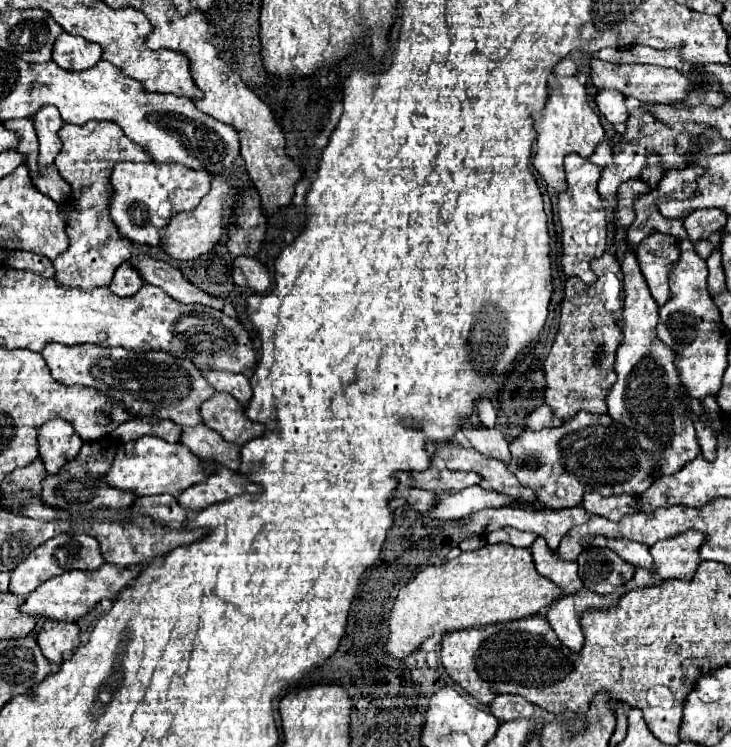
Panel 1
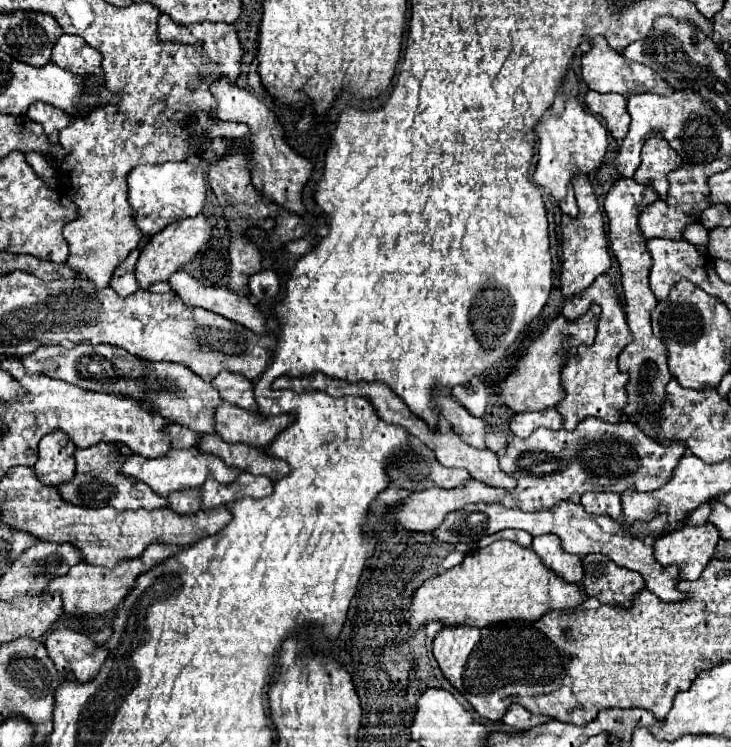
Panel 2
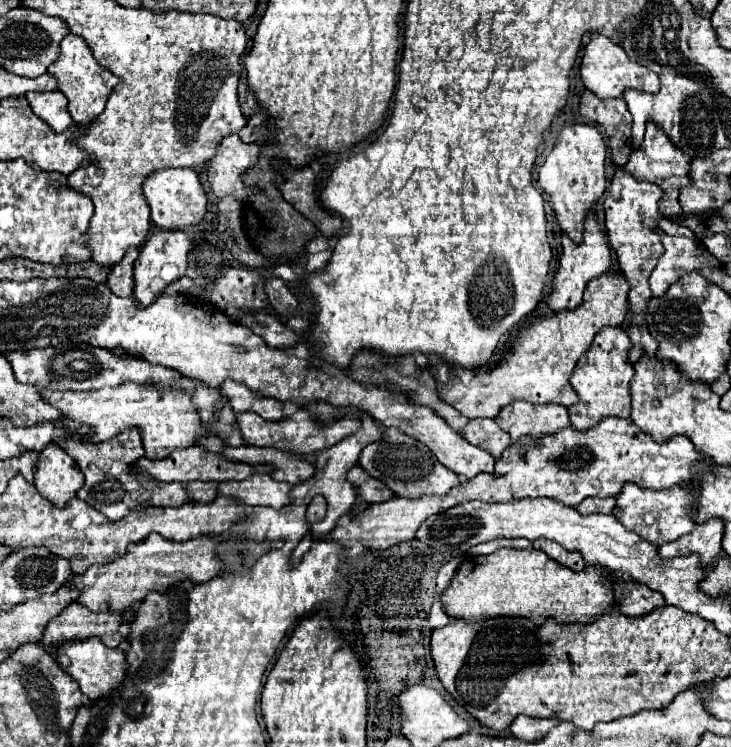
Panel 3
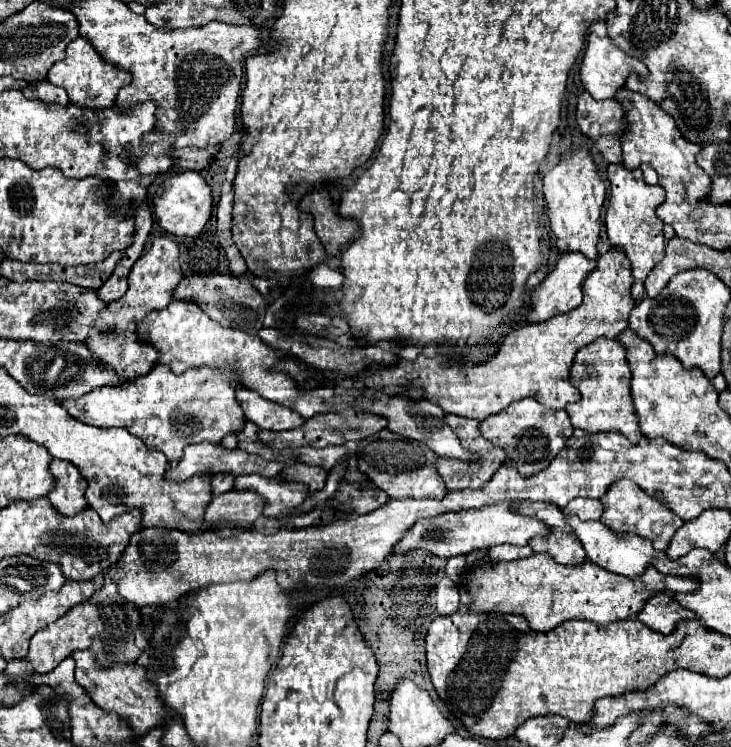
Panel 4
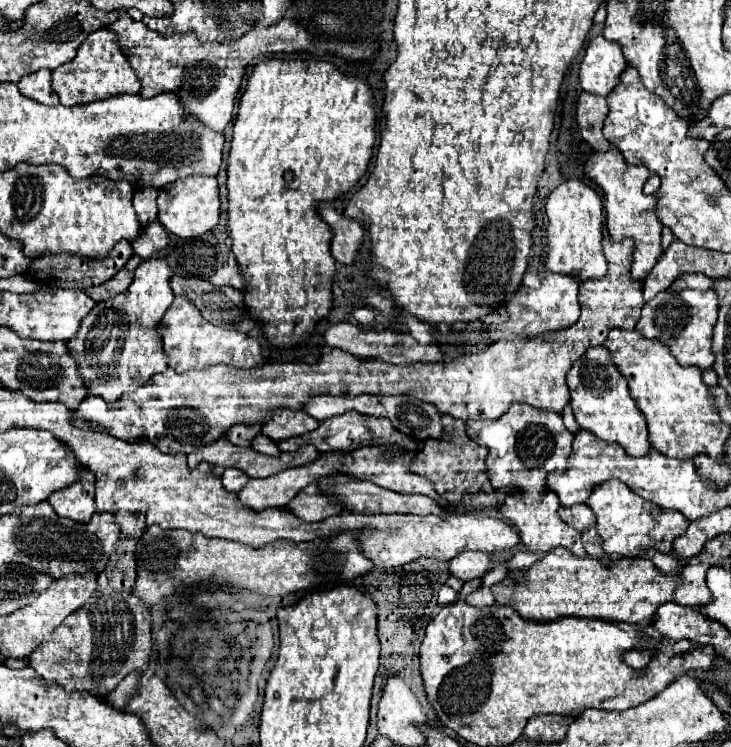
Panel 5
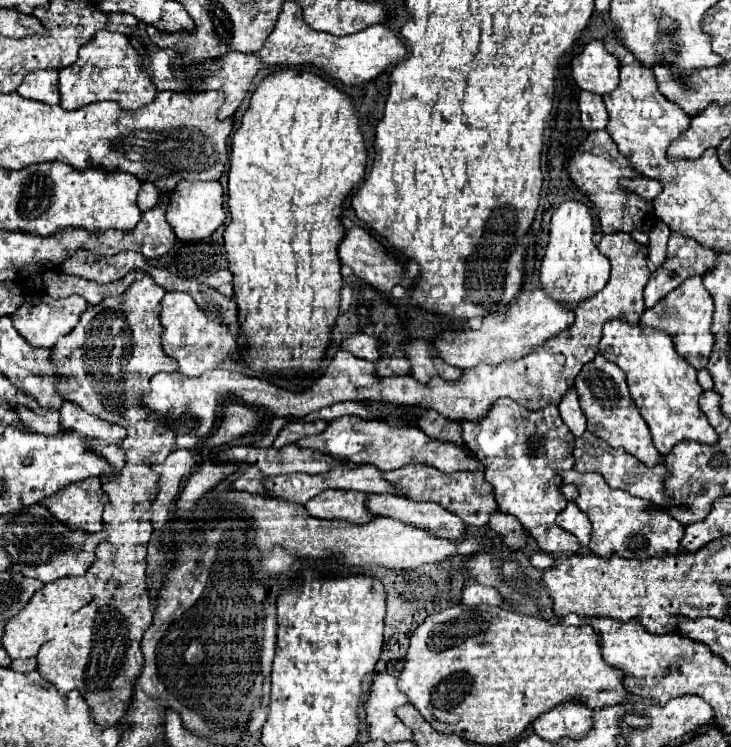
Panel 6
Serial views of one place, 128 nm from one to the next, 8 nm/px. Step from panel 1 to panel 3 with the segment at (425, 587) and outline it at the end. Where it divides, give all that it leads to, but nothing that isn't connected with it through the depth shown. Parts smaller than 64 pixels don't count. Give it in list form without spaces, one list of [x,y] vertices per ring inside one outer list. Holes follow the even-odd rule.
[[[498,548],[488,556],[466,558],[450,586],[440,594],[440,602],[450,618],[464,622],[484,622],[496,616],[522,616],[536,626],[552,616],[560,624],[572,620],[592,620],[614,604],[612,584],[596,568],[572,572],[540,550]]]

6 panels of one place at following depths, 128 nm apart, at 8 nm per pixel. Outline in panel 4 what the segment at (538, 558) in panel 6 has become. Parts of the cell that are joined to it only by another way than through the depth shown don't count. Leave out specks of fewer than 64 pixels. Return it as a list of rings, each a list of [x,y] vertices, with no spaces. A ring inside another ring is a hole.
[[[494,546],[488,550],[492,560],[518,560],[518,558],[526,558],[532,556],[532,548],[530,546]]]

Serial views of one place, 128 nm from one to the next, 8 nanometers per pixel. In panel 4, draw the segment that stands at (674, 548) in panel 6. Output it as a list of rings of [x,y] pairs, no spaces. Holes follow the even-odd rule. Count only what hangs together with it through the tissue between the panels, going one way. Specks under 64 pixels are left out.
[[[618,480],[600,500],[604,504],[604,514],[600,520],[606,526],[612,526],[612,530],[616,530],[616,532],[620,530],[620,532],[632,532],[632,534],[644,536],[658,550],[666,550],[674,532],[684,524],[684,520],[678,514],[674,514],[660,498],[648,496],[632,480]]]

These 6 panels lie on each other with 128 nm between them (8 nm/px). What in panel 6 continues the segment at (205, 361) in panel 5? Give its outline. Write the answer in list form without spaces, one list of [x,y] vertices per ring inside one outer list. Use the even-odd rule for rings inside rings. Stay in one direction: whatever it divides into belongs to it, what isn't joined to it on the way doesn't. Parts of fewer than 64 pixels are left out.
[[[168,292],[162,298],[160,320],[164,326],[164,352],[178,362],[182,374],[200,376],[202,372],[218,368],[226,358],[240,352],[238,336],[230,334],[226,326],[210,322],[186,292]]]

